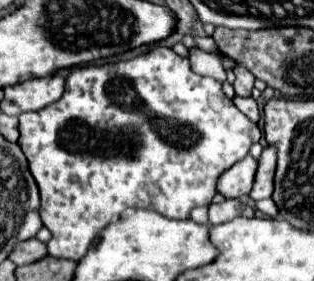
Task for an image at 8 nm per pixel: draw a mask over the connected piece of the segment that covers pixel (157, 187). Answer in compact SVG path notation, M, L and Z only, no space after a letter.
M155 46L153 50L149 50L141 56L135 56L131 60L121 60L121 62L115 62L115 64L73 68L71 74L67 76L65 92L63 92L61 100L53 102L49 108L41 108L41 112L21 114L19 116L19 132L21 132L19 144L23 148L23 154L29 160L29 170L31 170L31 174L33 174L37 186L39 186L39 192L41 192L41 220L43 220L45 228L49 228L49 232L53 234L53 238L47 244L49 256L69 258L69 260L75 260L75 262L79 262L85 256L85 252L97 242L97 238L105 230L105 226L119 220L123 210L127 210L127 208L145 208L145 210L149 208L149 210L155 210L155 212L159 212L167 218L185 220L185 218L189 218L189 212L195 206L211 204L213 196L217 194L219 176L225 170L229 170L233 164L243 160L249 154L249 148L255 142L259 142L259 138L261 138L259 126L235 108L235 104L225 96L225 92L221 88L221 82L195 74L189 66L189 58L183 58L183 56L175 54L167 46Z

